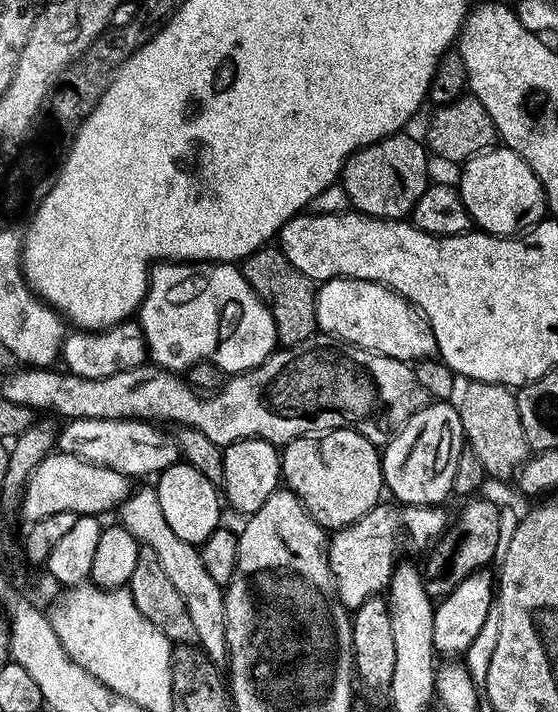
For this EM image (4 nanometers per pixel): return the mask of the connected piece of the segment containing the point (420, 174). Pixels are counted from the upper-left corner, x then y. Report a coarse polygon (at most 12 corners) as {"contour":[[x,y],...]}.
{"contour":[[387,136],[345,162],[355,211],[411,217],[430,183],[419,139]]}

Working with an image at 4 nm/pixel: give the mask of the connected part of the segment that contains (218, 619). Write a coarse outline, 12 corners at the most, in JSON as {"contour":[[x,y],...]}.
{"contour":[[133,491],[119,523],[158,554],[199,647],[228,655],[224,594],[200,548],[170,530],[158,494]]}

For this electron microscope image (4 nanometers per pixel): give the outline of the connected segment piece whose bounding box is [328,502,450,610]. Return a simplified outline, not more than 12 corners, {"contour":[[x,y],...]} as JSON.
{"contour":[[380,502],[331,533],[328,565],[355,610],[387,589],[400,535],[428,550],[440,506]]}

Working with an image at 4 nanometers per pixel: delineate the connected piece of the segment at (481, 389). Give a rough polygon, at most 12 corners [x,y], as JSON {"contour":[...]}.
{"contour":[[472,382],[458,396],[485,477],[510,481],[530,456],[516,392]]}

